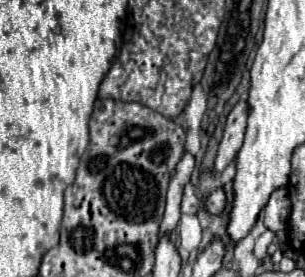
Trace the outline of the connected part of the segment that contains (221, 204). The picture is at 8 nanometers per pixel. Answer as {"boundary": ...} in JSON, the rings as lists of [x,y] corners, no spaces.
{"boundary":[[[215,190],[207,202],[205,202],[205,208],[211,212],[211,214],[221,214],[225,210],[225,204],[227,204],[227,198],[225,198],[225,192],[223,190]]]}

